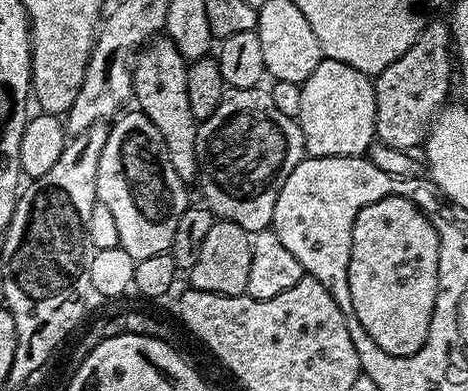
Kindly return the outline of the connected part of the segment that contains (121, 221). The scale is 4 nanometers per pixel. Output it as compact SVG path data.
M131 110L120 114L110 124L111 132L105 141L105 149L101 149L101 165L97 165L95 193L98 202L113 212L113 218L117 221L119 246L125 249L125 253L129 253L129 257L138 261L170 252L173 233L177 233L177 221L181 221L181 213L185 213L189 199L183 188L186 187L185 180L177 177L177 169L173 169L169 162L169 153L165 149L161 133L157 133L157 125L153 125L153 121L149 121L149 117L142 111Z

